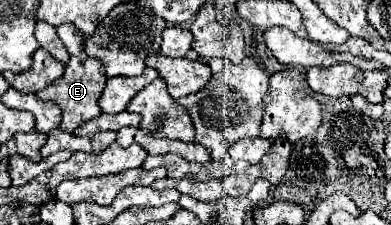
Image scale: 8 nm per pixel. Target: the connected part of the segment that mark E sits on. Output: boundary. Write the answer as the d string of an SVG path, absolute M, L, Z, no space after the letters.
M70 23L68 25L60 25L58 27L58 35L62 39L62 43L66 45L68 53L70 53L70 61L66 63L64 67L64 75L56 81L56 83L50 83L48 87L40 89L36 93L38 99L42 101L52 101L56 103L60 109L62 109L62 123L60 123L60 129L66 131L66 133L74 133L74 129L84 123L84 121L90 121L94 117L98 117L102 111L98 107L98 99L104 91L104 85L106 85L106 75L102 71L102 63L98 59L92 59L86 51L84 51L84 41L86 37L82 37L76 27L72 27Z

